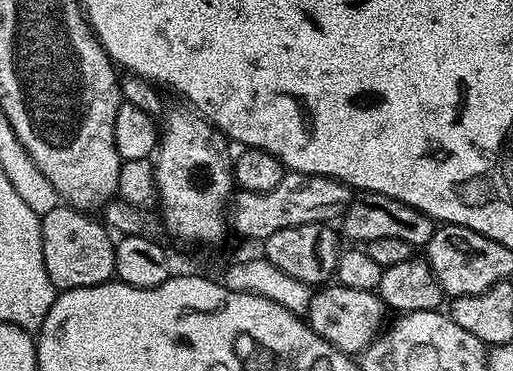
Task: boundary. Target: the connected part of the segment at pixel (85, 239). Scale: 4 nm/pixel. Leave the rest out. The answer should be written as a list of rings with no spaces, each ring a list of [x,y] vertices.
[[[71,206],[60,207],[64,208],[45,211],[40,221],[42,258],[46,262],[50,282],[57,290],[109,283],[116,271],[116,246],[109,229],[99,219],[91,220],[87,211]]]

